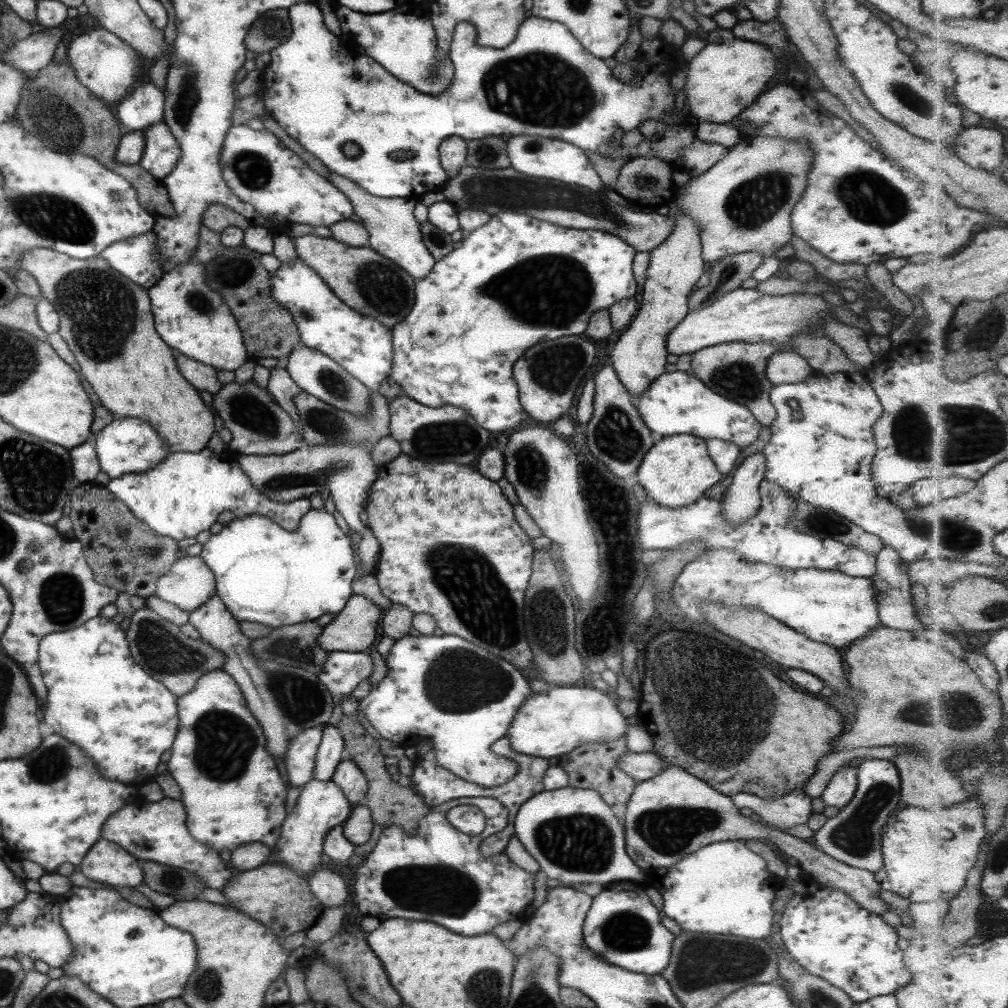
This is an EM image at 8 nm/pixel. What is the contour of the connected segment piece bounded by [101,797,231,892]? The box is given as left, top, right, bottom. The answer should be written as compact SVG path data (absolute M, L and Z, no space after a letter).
M163 797L159 802L134 802L117 810L107 822L103 824L103 840L119 844L123 850L135 858L151 860L157 864L167 864L175 868L183 868L188 872L197 874L205 888L213 888L222 892L225 882L231 878L231 866L221 862L217 852L211 848L195 842L187 828L185 828L185 814L179 816L183 806L181 801Z

